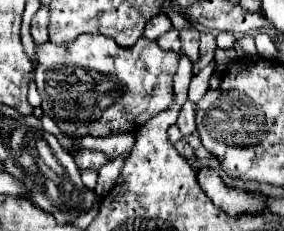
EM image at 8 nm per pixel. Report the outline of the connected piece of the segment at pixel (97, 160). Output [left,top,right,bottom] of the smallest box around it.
[74,150,110,170]

